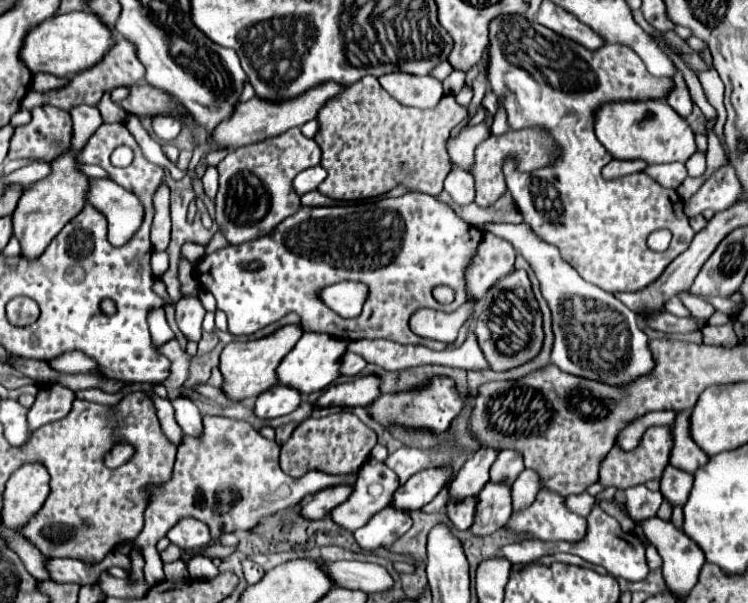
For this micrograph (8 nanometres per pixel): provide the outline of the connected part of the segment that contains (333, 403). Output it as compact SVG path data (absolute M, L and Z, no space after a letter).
M363 375L349 383L331 385L315 403L315 407L365 407L373 403L381 391L381 379L377 375Z

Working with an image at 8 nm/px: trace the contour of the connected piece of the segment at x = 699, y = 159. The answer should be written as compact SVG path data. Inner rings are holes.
M695 153L687 163L687 173L689 177L701 177L703 171L705 171L705 153Z

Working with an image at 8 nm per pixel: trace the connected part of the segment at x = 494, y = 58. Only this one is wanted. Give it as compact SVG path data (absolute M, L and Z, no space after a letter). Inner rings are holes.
M499 15L499 19L493 19L489 23L489 47L487 47L487 53L489 53L489 63L487 63L487 81L489 81L489 89L497 95L497 99L501 99L501 105L505 107L505 113L507 113L507 123L511 129L523 129L523 127L531 127L531 125L543 125L547 127L547 131L553 135L553 139L557 139L557 143L561 145L563 153L559 157L559 163L555 163L553 167L547 169L547 173L523 173L523 171L517 171L517 165L515 165L515 159L507 159L507 163L503 165L503 173L505 173L505 183L507 183L507 189L513 193L513 199L519 207L519 211L523 213L525 217L525 223L533 227L535 235L539 235L543 241L555 245L559 251L561 251L561 257L589 283L605 289L605 291L639 291L643 287L647 287L649 283L653 283L663 271L665 267L677 257L681 255L681 251L685 251L693 239L693 229L689 225L689 217L685 215L683 211L683 201L679 199L677 191L673 189L665 189L661 187L655 179L651 179L649 175L645 173L631 173L631 175L623 175L623 179L603 179L601 175L601 169L613 159L605 147L597 141L595 133L593 133L593 111L603 105L605 101L617 101L617 99L663 99L667 97L669 89L673 87L673 81L667 79L667 77L653 77L645 67L643 67L643 61L639 59L639 55L627 47L627 45L605 45L601 47L599 51L587 51L585 47L581 47L579 43L573 43L571 39L563 39L561 35L557 35L555 31L549 31L547 27L539 25L537 21L527 21L523 15ZM655 229L669 229L673 233L673 241L669 245L669 259L663 255L663 253L651 253L651 249L647 247L647 235Z

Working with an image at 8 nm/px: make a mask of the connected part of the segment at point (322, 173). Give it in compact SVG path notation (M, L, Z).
M315 165L311 169L305 169L303 173L299 173L295 177L295 191L299 195L303 195L305 191L311 191L311 189L317 189L319 183L327 177L327 171L321 167L321 165Z

